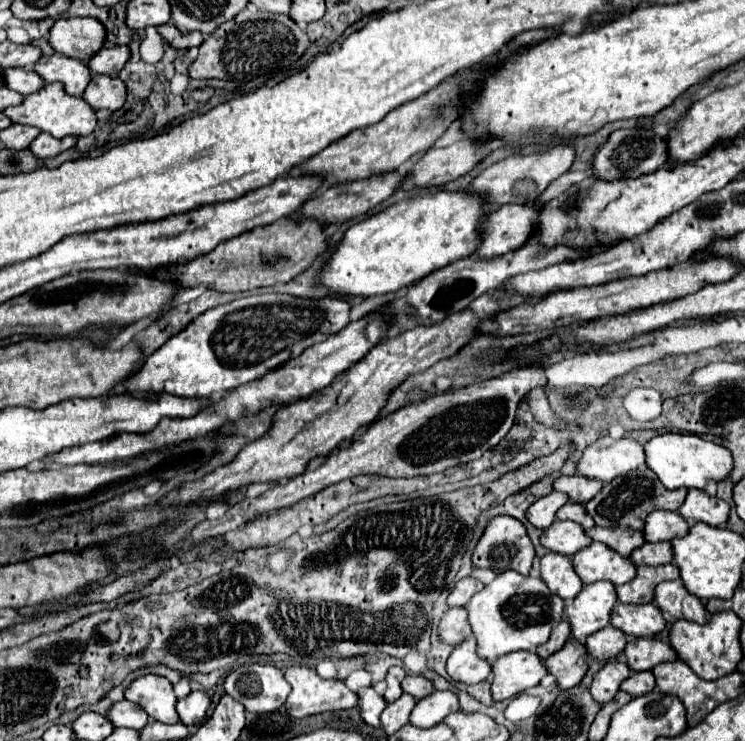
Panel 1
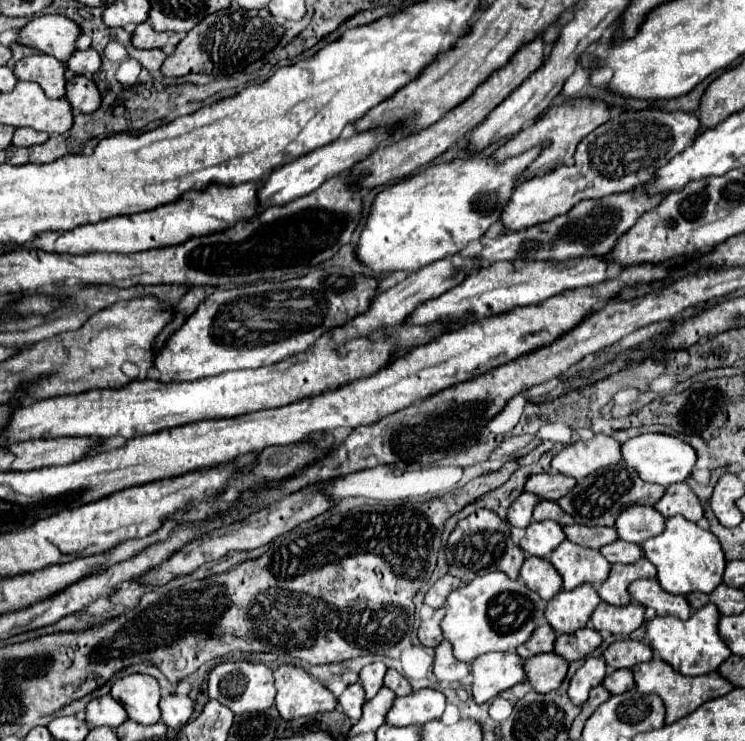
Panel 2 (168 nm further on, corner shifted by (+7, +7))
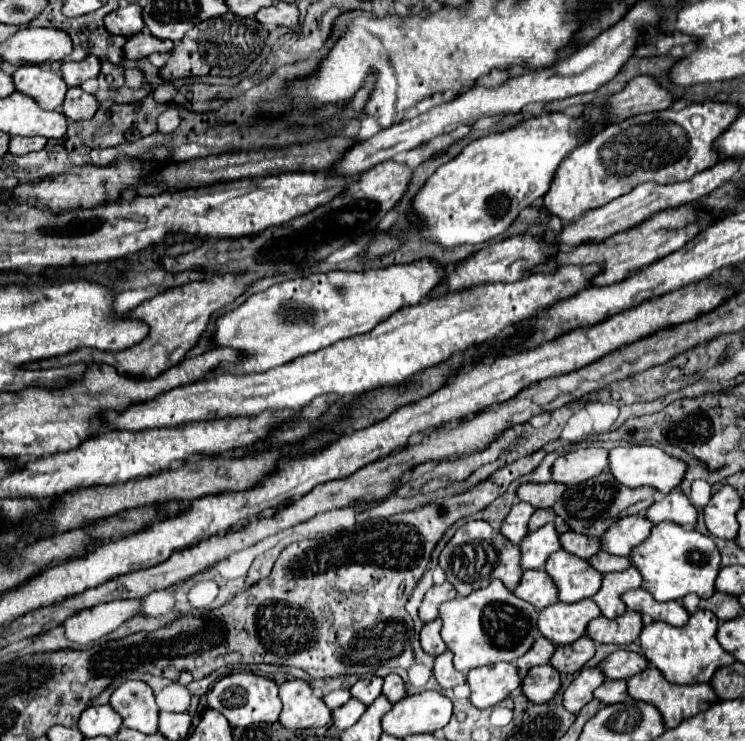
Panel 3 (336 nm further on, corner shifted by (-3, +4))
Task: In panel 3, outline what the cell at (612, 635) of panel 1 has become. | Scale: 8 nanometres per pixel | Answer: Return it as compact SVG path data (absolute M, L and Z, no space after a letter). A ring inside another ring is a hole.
M582 636L578 638L578 642L570 646L558 646L550 664L556 670L560 670L560 674L574 674L584 668L584 664L594 656L594 652L596 652L594 640L588 636Z

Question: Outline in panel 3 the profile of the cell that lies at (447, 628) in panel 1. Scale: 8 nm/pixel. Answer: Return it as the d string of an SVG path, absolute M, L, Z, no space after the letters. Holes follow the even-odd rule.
M440 618L424 624L424 628L420 632L420 644L422 644L426 654L438 656L438 654L442 654L446 650L444 640L440 638L440 628L442 628L442 620Z

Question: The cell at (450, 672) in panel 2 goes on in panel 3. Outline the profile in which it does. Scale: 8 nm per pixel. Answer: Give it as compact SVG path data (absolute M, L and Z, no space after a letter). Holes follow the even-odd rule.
M446 650L446 652L440 654L440 656L436 656L434 676L436 676L436 680L438 680L438 684L440 684L442 688L454 688L454 686L466 682L466 676L454 668L450 650Z

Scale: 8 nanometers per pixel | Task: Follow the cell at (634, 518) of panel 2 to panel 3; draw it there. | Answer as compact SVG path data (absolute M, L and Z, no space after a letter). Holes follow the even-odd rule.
M632 514L620 518L602 536L602 550L616 556L628 556L634 546L642 544L650 536L652 528L654 524L646 518L646 514Z

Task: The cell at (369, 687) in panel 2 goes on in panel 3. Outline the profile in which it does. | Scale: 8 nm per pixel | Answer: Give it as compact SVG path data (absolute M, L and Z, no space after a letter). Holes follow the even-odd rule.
M380 676L362 678L350 688L350 692L352 692L354 698L358 698L366 706L370 706L382 694L382 682L384 682L384 678L380 678Z

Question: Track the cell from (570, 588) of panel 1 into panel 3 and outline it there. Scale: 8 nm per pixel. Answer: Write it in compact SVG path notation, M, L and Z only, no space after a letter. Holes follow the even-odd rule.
M524 570L522 582L516 588L518 598L538 606L540 610L558 602L558 588L546 570Z

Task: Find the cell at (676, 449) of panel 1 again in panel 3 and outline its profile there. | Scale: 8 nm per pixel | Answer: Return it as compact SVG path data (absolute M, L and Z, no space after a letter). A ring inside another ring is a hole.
M624 446L624 448L614 448L610 450L610 472L618 482L624 482L624 486L636 488L636 486L652 486L664 494L670 490L678 488L680 482L684 480L688 470L688 464L680 458L670 456L668 452L656 448L656 446Z

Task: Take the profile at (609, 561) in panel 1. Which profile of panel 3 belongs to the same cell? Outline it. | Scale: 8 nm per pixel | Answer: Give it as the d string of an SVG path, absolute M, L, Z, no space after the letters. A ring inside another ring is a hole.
M566 550L554 552L544 570L558 586L560 602L578 602L594 596L602 586L602 572L598 572L586 558L576 558Z

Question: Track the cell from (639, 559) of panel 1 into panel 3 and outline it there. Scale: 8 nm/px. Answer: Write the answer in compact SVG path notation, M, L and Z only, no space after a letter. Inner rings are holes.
M600 552L594 558L590 558L590 562L596 570L602 570L602 574L608 574L608 572L614 572L614 570L620 572L620 570L630 568L628 556L614 556L610 552Z

